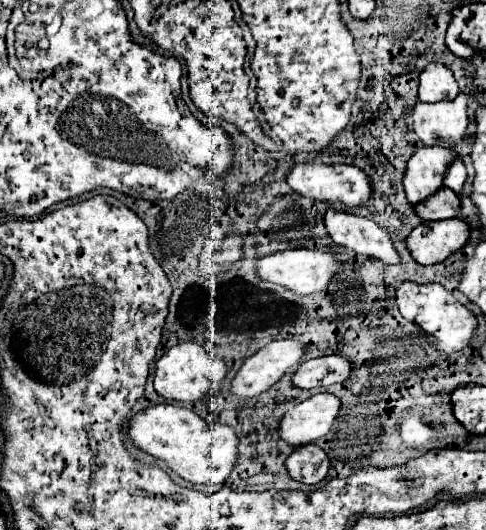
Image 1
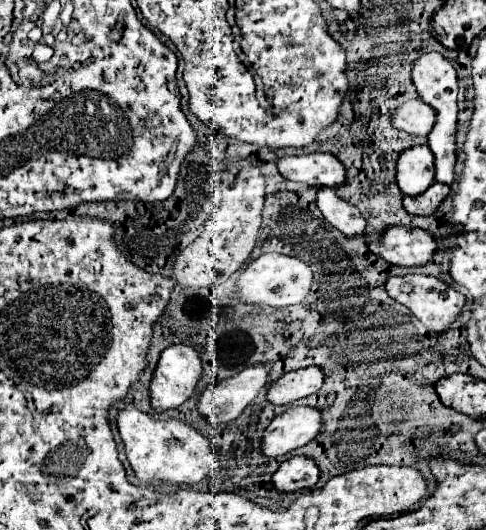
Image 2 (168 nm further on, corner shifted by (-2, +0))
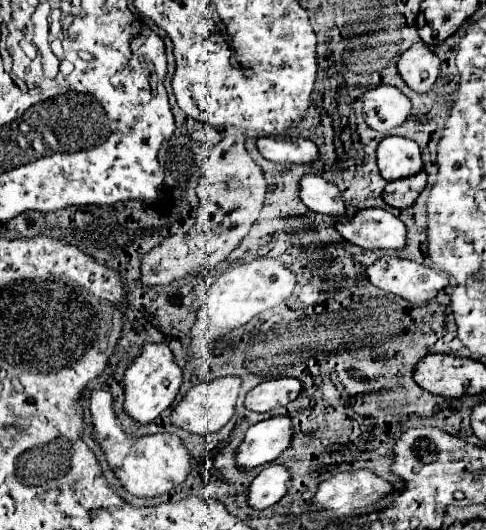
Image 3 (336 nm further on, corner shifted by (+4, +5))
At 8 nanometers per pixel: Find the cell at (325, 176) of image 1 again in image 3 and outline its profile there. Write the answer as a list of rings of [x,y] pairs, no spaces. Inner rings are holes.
[[[258,138],[258,152],[270,162],[304,162],[310,164],[318,158],[318,148],[306,138]]]

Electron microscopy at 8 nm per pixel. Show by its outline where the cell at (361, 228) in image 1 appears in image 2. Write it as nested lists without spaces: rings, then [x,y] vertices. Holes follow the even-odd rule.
[[[320,189],[318,195],[316,195],[316,203],[318,203],[318,209],[322,211],[324,219],[334,227],[338,229],[342,235],[346,237],[356,237],[360,233],[366,231],[366,219],[362,217],[362,213],[342,201],[338,195],[334,195],[334,189]]]

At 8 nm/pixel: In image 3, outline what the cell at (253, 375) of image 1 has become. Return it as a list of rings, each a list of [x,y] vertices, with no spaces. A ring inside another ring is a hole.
[[[224,376],[224,378],[216,378],[216,380],[210,380],[210,382],[204,382],[204,384],[190,388],[186,392],[186,396],[174,406],[174,410],[170,414],[172,424],[190,432],[190,434],[200,434],[200,436],[208,436],[208,434],[218,432],[234,414],[240,384],[242,384],[240,378]]]

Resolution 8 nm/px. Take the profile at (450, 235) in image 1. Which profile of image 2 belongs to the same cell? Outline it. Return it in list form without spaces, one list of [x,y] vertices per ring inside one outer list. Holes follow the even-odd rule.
[[[388,227],[382,241],[370,243],[368,247],[392,265],[420,267],[434,257],[436,239],[432,233],[418,227]]]

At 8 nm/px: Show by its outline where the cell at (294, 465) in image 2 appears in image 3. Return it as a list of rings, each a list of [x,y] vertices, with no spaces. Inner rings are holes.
[[[272,464],[264,468],[248,488],[248,504],[254,510],[264,510],[268,506],[274,506],[284,496],[288,482],[290,482],[290,472],[284,466]]]

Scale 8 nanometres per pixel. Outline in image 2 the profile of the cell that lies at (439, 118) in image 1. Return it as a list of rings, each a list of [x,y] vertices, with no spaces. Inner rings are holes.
[[[422,99],[406,101],[404,105],[396,107],[392,117],[392,125],[396,129],[402,129],[410,135],[420,135],[420,137],[426,137],[432,131],[434,123],[436,123],[436,113]]]

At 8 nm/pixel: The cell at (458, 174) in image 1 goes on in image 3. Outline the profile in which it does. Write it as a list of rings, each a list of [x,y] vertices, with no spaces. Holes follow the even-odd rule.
[[[418,42],[400,56],[398,72],[412,90],[428,92],[438,80],[440,60],[424,42]]]

